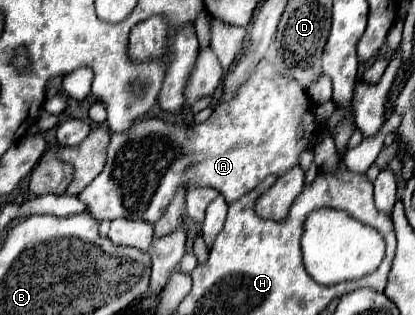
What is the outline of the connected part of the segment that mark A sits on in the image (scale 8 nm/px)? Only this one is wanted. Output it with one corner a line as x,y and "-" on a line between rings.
260,60
252,76
230,100
220,102
206,122
170,124
162,118
144,118
122,134
114,132
106,150
104,170
78,198
88,204
90,216
96,220
128,218
144,220
150,224
162,218
178,188
190,188
194,186
194,182
196,186
216,188
226,198
226,202
232,204
234,200
252,192
266,176
282,176
290,168
298,166
300,154
308,148
314,148
320,132
322,130
316,120
316,106
306,96
304,88
296,80
280,76
272,62

